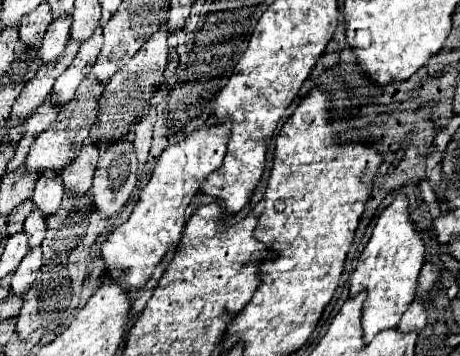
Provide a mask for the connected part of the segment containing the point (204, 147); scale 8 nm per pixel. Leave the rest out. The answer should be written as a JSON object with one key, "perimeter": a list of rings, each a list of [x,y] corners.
{"perimeter":[[[208,117],[208,121],[188,133],[184,141],[168,145],[162,151],[148,185],[142,189],[140,199],[134,205],[130,219],[124,225],[116,227],[102,245],[106,271],[110,275],[120,275],[122,271],[126,271],[126,275],[122,277],[124,289],[140,289],[152,277],[154,267],[168,253],[176,251],[186,223],[184,209],[188,207],[192,195],[200,191],[204,179],[222,165],[230,131],[230,119],[218,121],[214,117]]]}

